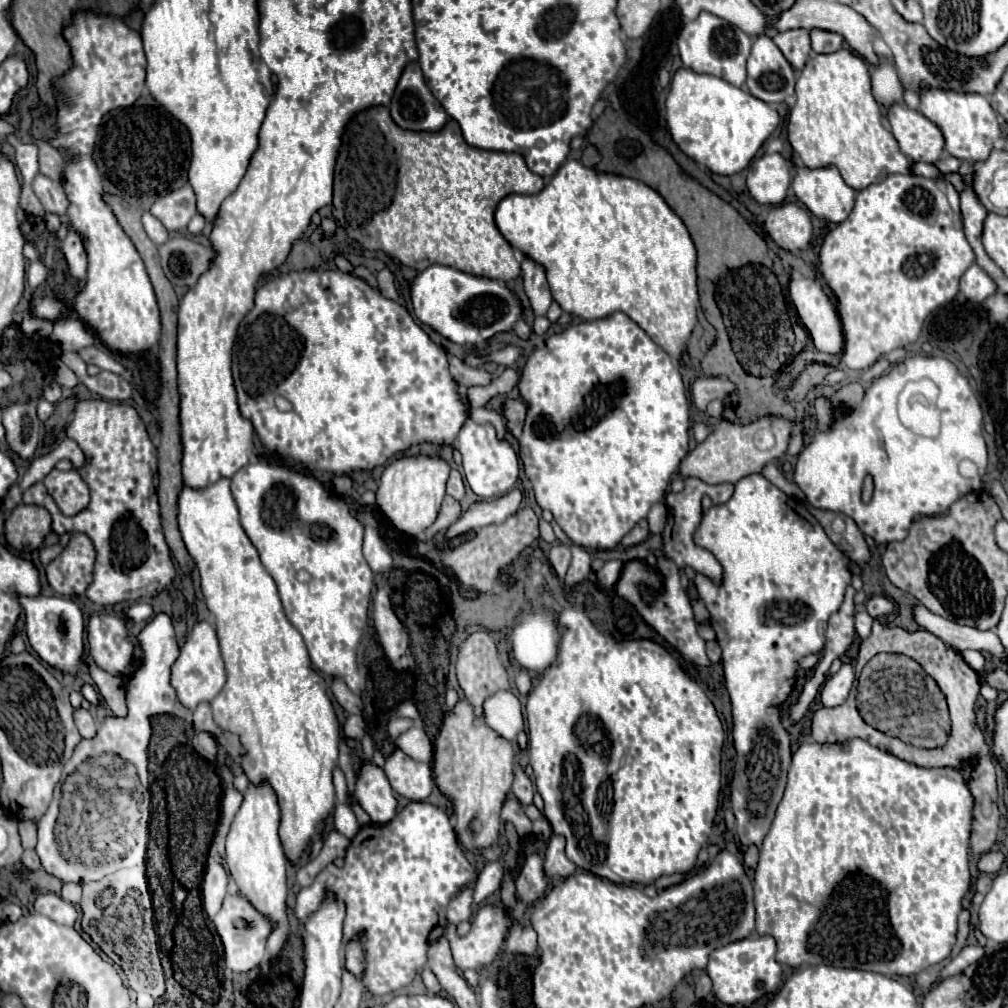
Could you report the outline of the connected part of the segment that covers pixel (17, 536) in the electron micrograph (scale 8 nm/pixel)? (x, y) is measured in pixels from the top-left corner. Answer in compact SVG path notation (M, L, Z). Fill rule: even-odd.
M19 504L5 522L7 542L21 552L39 550L49 532L51 514L43 506Z

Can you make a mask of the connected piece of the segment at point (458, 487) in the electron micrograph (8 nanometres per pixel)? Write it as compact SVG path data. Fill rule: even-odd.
M451 470L451 476L447 480L447 494L453 496L455 500L461 500L465 496L465 486L463 486L463 478L457 470Z

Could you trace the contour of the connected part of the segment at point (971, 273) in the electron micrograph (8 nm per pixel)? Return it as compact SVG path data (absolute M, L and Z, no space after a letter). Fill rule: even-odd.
M973 262L961 276L961 294L973 302L983 302L995 292L997 292L997 284L977 262Z

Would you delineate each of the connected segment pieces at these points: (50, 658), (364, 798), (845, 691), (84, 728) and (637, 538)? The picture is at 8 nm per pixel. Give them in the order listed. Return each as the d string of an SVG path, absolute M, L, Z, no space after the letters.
M37 596L37 598L29 598L23 604L23 608L25 608L25 618L27 618L25 632L27 632L31 648L49 666L75 676L79 672L83 652L85 652L85 646L83 646L85 620L83 620L83 612L79 610L79 606L65 598Z
M365 764L357 778L355 796L359 806L371 816L373 824L383 826L391 822L397 814L397 800L393 796L393 788L381 768L375 764Z
M845 662L837 674L825 680L821 688L821 704L823 706L839 706L847 700L855 682L855 668L851 662Z
M83 708L75 710L75 724L77 724L77 730L81 732L83 738L93 738L93 734L97 734L97 726L95 726L91 714Z
M641 520L641 522L637 522L637 526L635 526L635 528L621 540L621 544L623 544L623 546L635 546L635 544L643 542L647 536L649 536L647 520Z

